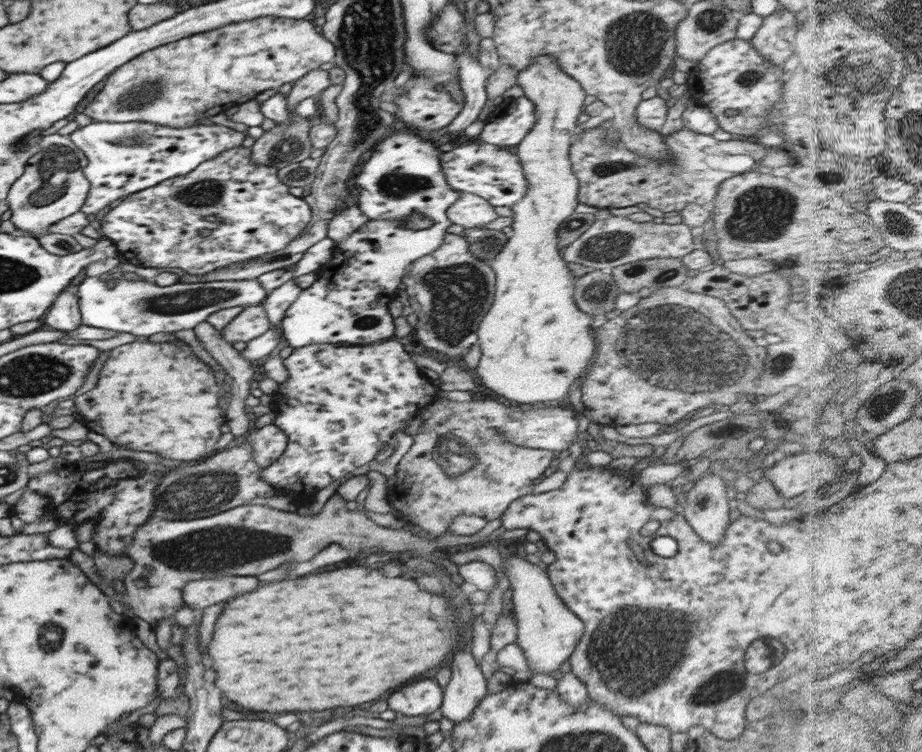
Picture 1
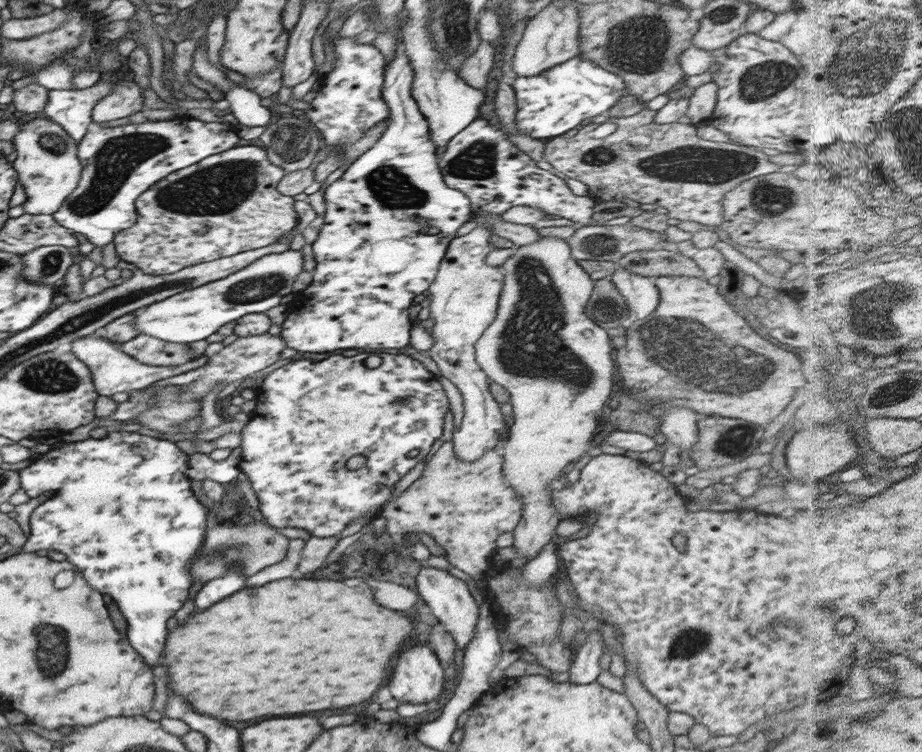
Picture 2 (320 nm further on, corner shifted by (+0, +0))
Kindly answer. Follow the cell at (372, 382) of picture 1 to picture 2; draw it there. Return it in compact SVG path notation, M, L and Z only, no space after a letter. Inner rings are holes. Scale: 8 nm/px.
M406 353L397 354L380 354L380 358L384 360L382 366L378 368L366 368L364 366L364 358L368 354L358 354L352 358L344 358L344 356L330 356L326 360L294 360L290 364L278 370L274 370L258 388L258 395L255 398L256 409L253 417L241 430L241 461L239 464L241 472L244 472L251 484L260 503L260 513L266 519L267 524L276 528L303 528L309 531L311 536L319 536L320 538L330 538L331 536L340 536L340 532L348 526L352 521L368 517L370 520L378 518L383 506L392 502L399 493L393 491L395 483L406 473L406 471L416 466L422 458L425 458L428 452L432 450L434 442L442 436L442 428L444 428L444 415L448 412L450 402L446 393L442 389L442 385L438 377L428 372L422 362L413 359ZM419 450L417 457L408 457L408 452ZM356 454L366 456L368 461L366 465L357 470L347 469L346 461Z

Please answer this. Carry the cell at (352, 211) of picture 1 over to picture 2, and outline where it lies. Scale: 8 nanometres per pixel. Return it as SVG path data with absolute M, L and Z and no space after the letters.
M354 37L338 38L334 45L333 69L319 79L321 89L303 116L320 130L325 144L333 147L328 156L315 165L315 181L322 182L341 166L341 147L356 142L371 126L389 118L389 106L383 98L383 82L387 62L383 52L371 44L356 44Z

